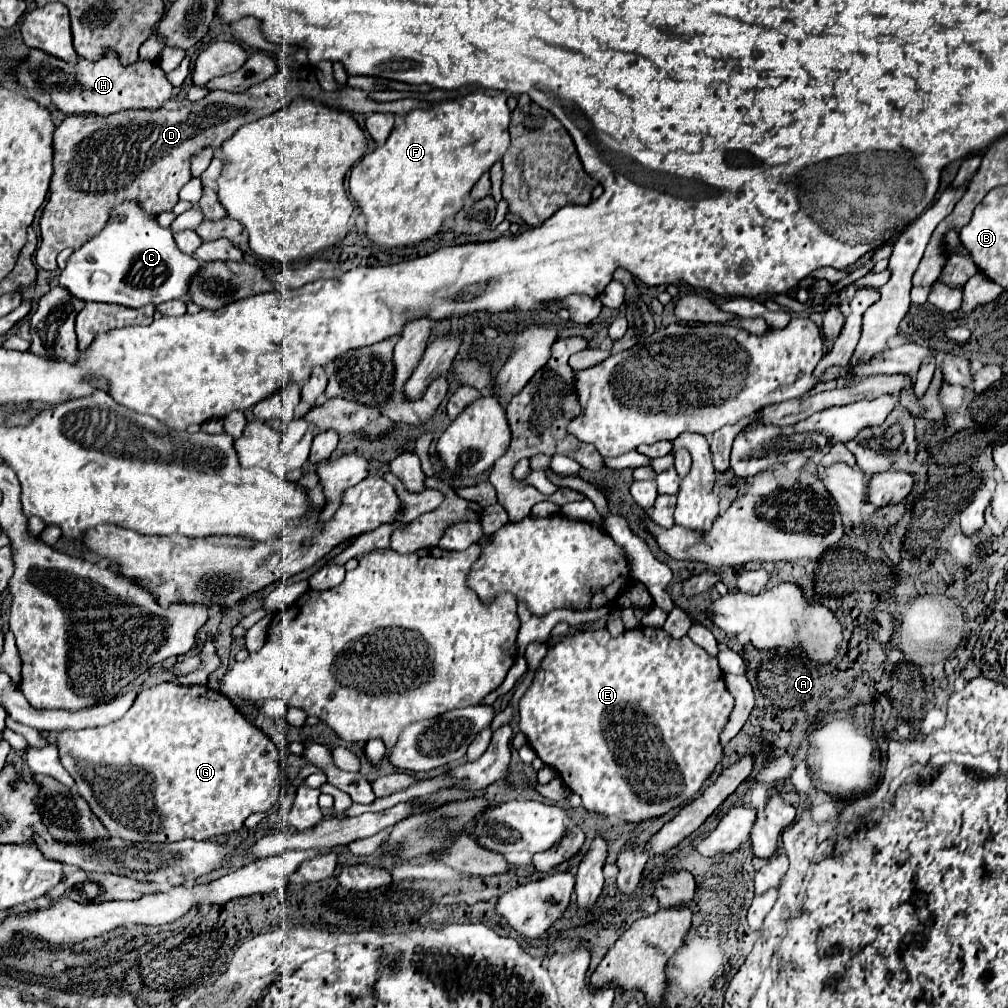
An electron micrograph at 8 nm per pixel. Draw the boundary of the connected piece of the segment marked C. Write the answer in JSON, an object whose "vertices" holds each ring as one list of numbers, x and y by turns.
{"vertices":[[137,200,117,204,111,210,107,226,71,254,59,276,59,286,83,302,107,302,127,308,161,304,187,298,189,276,197,272,199,262,177,250,169,228,161,228,157,218,147,214]]}

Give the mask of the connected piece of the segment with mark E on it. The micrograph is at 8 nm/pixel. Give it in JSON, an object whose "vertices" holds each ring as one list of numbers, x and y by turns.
{"vertices":[[651,626,625,630,619,636,611,636,609,630,587,630,587,632,569,634,547,650,547,656,541,660,541,666,535,672,531,686,519,700,519,730,527,736,527,744,535,750,535,754,543,760,543,764,555,768,561,774,567,788,581,796,583,806,589,812,619,816,621,820,627,822,641,822,647,818,667,814,669,810,683,806,695,798,701,784,709,778,715,764,723,756,723,748,719,744,719,732,725,726,729,710,733,710,733,696,725,688,723,672,717,664,717,658,709,656,703,648,693,644,689,636,671,638,663,628,651,628]]}

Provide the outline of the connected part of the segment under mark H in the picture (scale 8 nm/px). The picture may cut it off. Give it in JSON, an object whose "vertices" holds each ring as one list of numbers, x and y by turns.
{"vertices":[[29,52,27,60,17,68,17,80,27,90,31,98,35,96,49,96,49,100,67,114,101,114,109,116,119,110,129,108,161,108,163,102,171,98,173,86,165,80,165,72,153,62,135,62,129,68,121,68,117,64,117,56,113,58,111,52,105,60,89,62,79,60,75,66,45,56,43,52]]}

